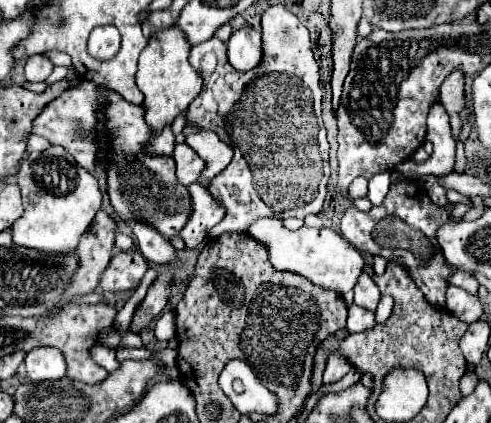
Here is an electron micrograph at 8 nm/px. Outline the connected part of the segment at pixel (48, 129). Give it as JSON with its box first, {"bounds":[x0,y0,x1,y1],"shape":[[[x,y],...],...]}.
{"bounds":[32,81,100,171],"shape":[[[82,81],[80,87],[66,89],[58,99],[54,99],[54,103],[50,103],[46,107],[46,111],[42,111],[42,115],[38,115],[38,119],[34,121],[32,133],[46,137],[52,145],[64,147],[82,167],[86,167],[90,171],[94,167],[96,151],[98,151],[96,145],[90,145],[90,141],[94,139],[98,109],[100,109],[100,89],[98,89],[98,85],[92,83],[92,81]]]}

